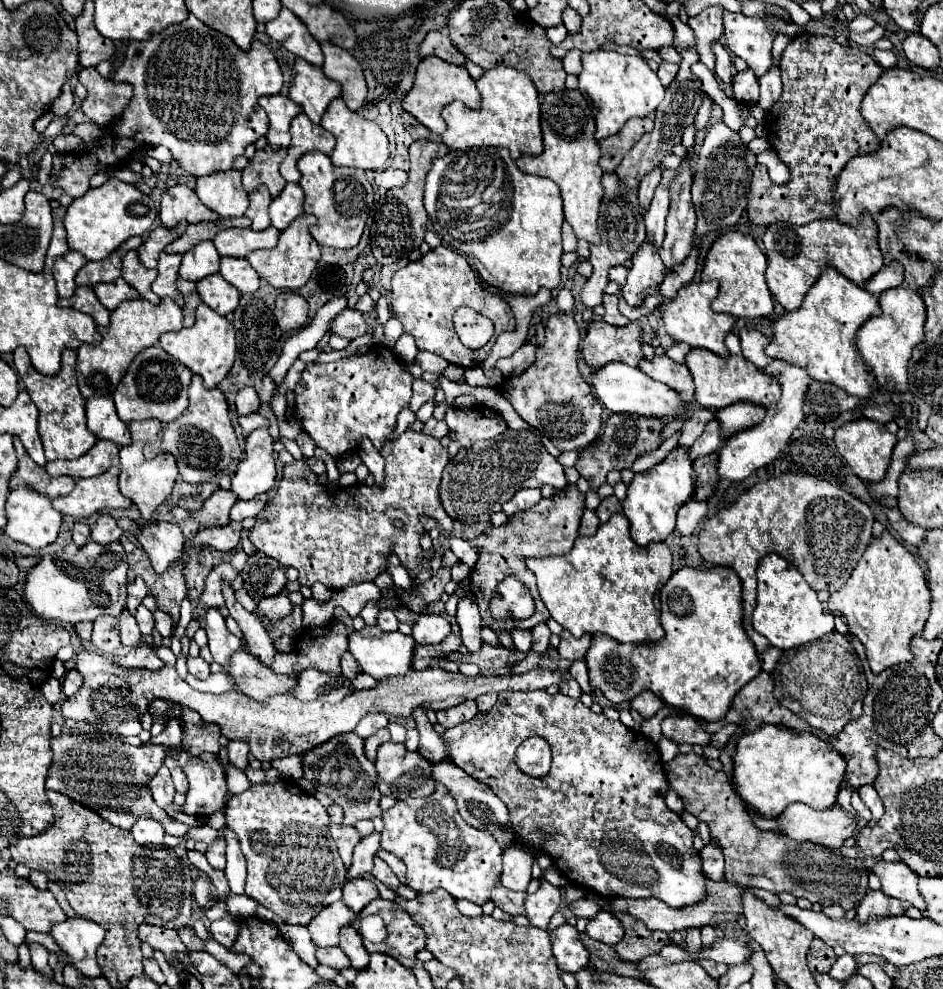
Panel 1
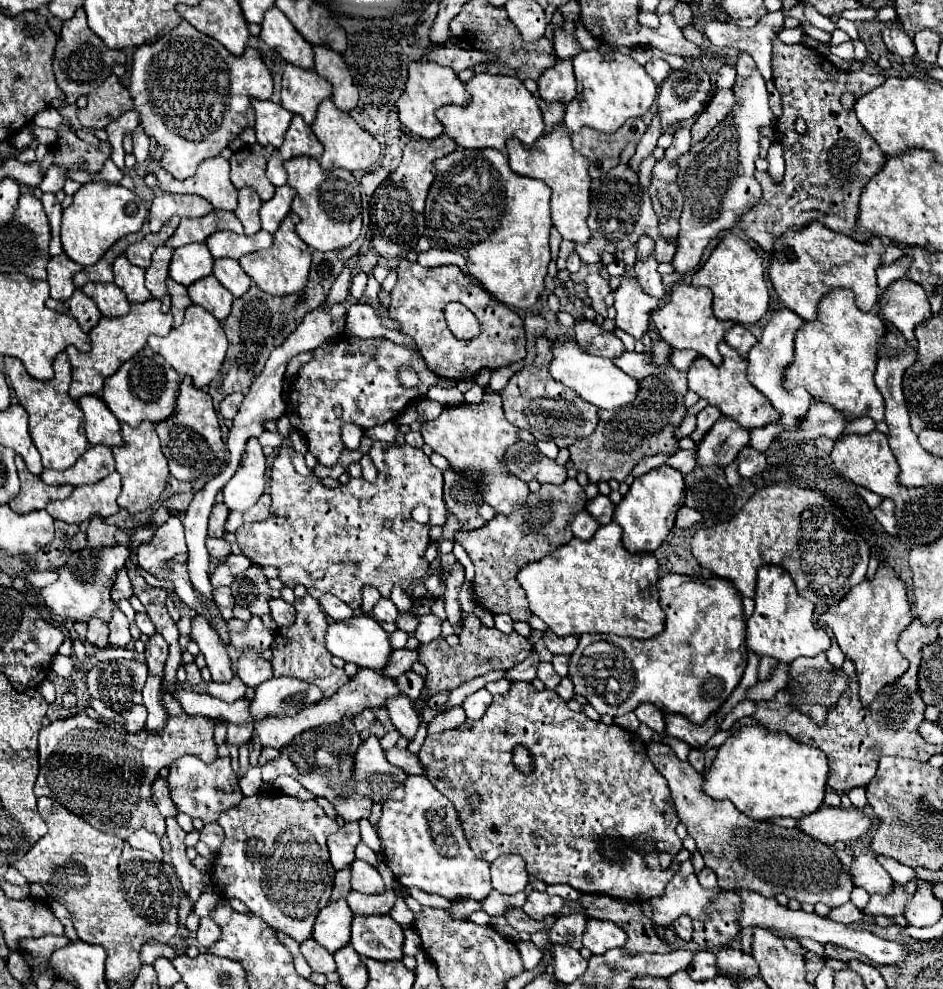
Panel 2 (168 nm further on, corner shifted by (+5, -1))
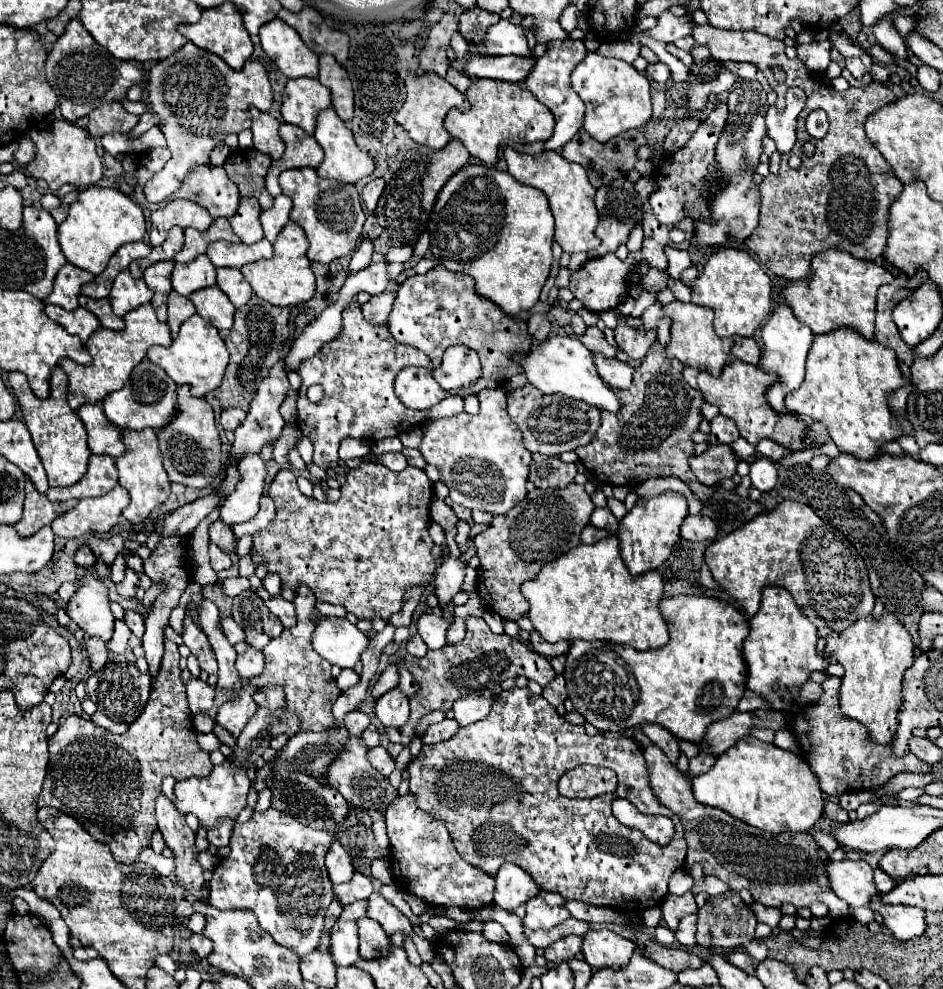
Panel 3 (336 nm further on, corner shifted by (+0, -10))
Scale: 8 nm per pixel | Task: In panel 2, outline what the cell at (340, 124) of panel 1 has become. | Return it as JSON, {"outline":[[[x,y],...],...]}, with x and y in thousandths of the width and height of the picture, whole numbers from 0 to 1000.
{"outline":[[[344,100],[337,108],[335,114],[335,122],[331,124],[331,132],[335,134],[335,139],[341,143],[344,147],[344,155],[339,159],[339,169],[341,171],[367,171],[367,173],[378,173],[378,171],[390,171],[397,165],[401,165],[405,149],[403,145],[388,132],[384,132],[384,128],[380,128],[380,124],[365,112],[361,112],[358,108],[354,108],[352,100]]]}

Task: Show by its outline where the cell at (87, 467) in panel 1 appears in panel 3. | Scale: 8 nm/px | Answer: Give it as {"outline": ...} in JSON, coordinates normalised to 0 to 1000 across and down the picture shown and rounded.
{"outline":[[[97,461],[94,473],[90,481],[71,493],[52,493],[50,504],[58,508],[67,508],[73,504],[94,504],[94,502],[107,502],[116,497],[120,491],[124,491],[124,473],[122,465],[118,461]]]}

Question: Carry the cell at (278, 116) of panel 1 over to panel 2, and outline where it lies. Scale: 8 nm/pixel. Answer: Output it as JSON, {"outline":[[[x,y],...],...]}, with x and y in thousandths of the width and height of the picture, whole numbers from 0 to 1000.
{"outline":[[[267,100],[267,108],[271,112],[271,139],[276,147],[291,147],[293,151],[299,147],[303,130],[308,126],[310,114],[299,110],[288,102],[274,102]]]}

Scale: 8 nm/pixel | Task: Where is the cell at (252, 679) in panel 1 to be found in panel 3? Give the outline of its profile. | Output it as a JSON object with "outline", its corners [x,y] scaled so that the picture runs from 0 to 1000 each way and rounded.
{"outline":[[[196,623],[196,639],[194,639],[194,649],[203,657],[205,663],[209,663],[213,677],[220,681],[230,681],[230,667],[226,661],[226,655],[217,643],[217,639],[203,627],[203,623]]]}

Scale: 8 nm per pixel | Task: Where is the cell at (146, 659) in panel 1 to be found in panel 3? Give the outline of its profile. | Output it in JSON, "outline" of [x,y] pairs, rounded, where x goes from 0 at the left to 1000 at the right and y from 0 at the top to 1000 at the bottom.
{"outline":[[[113,669],[92,688],[92,702],[103,712],[103,718],[113,722],[122,730],[133,730],[133,732],[139,732],[147,726],[158,708],[158,700],[160,700],[160,684],[147,679],[143,671],[120,673],[120,669]]]}

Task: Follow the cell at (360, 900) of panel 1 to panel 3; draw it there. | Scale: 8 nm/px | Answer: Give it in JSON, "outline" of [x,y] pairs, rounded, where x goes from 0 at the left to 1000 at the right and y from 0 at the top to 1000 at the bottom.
{"outline":[[[402,902],[391,906],[391,910],[389,910],[389,926],[400,930],[410,944],[419,944],[419,942],[438,944],[438,936],[432,930],[432,926],[425,920],[421,920],[415,912],[410,912]]]}

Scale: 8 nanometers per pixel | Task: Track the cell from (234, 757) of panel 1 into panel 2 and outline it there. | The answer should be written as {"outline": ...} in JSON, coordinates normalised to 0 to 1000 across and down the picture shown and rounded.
{"outline":[[[242,731],[242,749],[252,753],[252,755],[257,751],[261,751],[263,747],[267,747],[267,741],[269,741],[269,737],[265,735],[265,731],[257,731],[257,733]]]}

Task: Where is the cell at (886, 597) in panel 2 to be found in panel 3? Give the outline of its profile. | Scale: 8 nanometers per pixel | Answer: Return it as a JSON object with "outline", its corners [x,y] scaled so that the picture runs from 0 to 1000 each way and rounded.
{"outline":[[[943,617],[934,625],[915,623],[892,639],[877,643],[877,659],[896,675],[892,692],[892,720],[905,728],[913,728],[928,750],[941,752],[951,738],[951,724],[958,712],[958,679],[970,669],[966,641],[958,629]]]}

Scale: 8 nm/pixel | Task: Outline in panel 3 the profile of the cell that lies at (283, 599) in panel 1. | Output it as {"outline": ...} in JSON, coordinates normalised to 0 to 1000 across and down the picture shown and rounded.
{"outline":[[[253,649],[249,651],[249,657],[251,657],[251,669],[249,669],[249,675],[253,679],[253,684],[258,688],[264,688],[264,686],[270,686],[279,679],[279,673],[281,673],[281,663],[277,657],[270,657],[266,651],[262,649]]]}

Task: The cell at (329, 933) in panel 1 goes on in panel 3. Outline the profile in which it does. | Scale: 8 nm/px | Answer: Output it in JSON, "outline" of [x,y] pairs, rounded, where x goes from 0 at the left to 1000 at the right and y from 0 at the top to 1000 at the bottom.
{"outline":[[[374,912],[364,918],[362,926],[355,930],[351,938],[351,969],[355,977],[372,977],[381,971],[381,957],[379,957],[379,930],[387,926],[389,912]]]}

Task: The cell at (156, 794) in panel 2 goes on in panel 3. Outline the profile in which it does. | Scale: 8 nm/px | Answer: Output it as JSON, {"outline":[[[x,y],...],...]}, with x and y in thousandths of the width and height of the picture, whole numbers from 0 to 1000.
{"outline":[[[169,803],[164,817],[166,817],[169,839],[177,855],[183,857],[186,861],[186,886],[190,894],[203,904],[211,906],[213,910],[220,910],[217,906],[213,906],[217,888],[215,888],[215,878],[209,872],[205,839],[196,833],[194,823],[186,819],[183,811],[175,803]]]}

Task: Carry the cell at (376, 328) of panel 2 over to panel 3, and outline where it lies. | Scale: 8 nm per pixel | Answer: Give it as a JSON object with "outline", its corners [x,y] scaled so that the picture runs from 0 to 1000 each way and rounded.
{"outline":[[[406,295],[402,299],[393,299],[393,303],[383,309],[387,324],[391,328],[396,328],[396,330],[410,330],[413,317],[417,313],[417,303],[419,303],[419,299],[415,295]]]}

